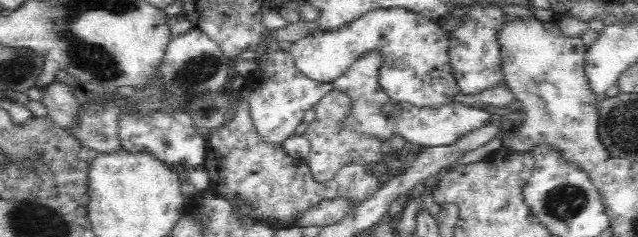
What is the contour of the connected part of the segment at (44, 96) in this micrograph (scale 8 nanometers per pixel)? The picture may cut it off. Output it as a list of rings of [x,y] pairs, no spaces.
[[[51,82],[41,89],[41,104],[47,109],[48,116],[59,127],[65,128],[77,123],[79,116],[79,94],[65,82]]]

